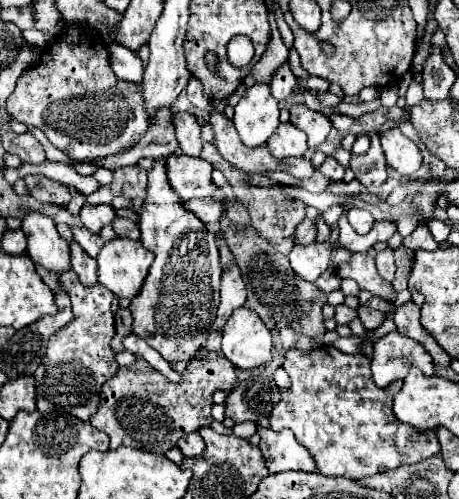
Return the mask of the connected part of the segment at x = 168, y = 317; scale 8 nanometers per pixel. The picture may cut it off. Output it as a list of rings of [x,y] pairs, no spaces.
[[[156,160],[154,168],[148,172],[148,196],[140,210],[140,240],[144,248],[152,250],[156,254],[154,264],[150,266],[148,278],[144,280],[144,286],[136,298],[130,302],[130,312],[134,318],[132,332],[146,338],[146,342],[162,354],[164,360],[170,364],[174,362],[190,362],[194,358],[194,352],[206,342],[208,330],[212,328],[212,322],[216,320],[216,306],[220,302],[220,274],[222,266],[218,260],[218,248],[216,248],[216,236],[206,230],[206,224],[198,220],[192,212],[188,212],[182,206],[180,196],[170,188],[166,178],[164,160]]]

